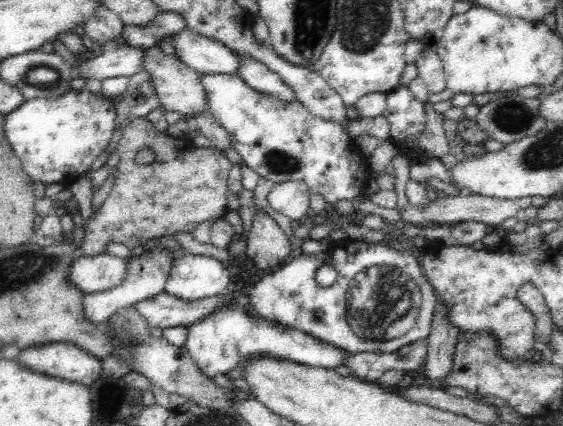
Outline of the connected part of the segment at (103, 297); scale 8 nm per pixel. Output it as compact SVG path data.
M152 244L148 250L139 256L133 256L128 260L128 275L120 281L120 285L96 293L85 294L83 297L83 312L86 319L92 323L102 323L117 309L126 307L138 301L154 297L164 292L172 264L172 253L168 248Z

